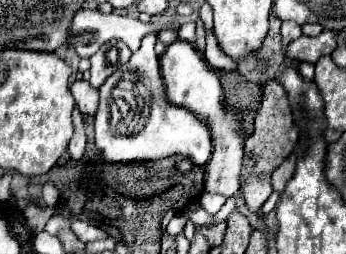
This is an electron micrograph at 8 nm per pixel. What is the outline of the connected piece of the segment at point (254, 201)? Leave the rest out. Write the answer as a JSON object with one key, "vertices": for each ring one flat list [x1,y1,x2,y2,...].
{"vertices":[[272,81,268,87,268,95,256,113,254,133,244,141,244,165,240,171,240,189,244,191,244,199,250,211,258,213,266,203,266,199,272,195,272,173,296,147,298,137,300,133,294,129,294,117,286,91,278,81]]}

